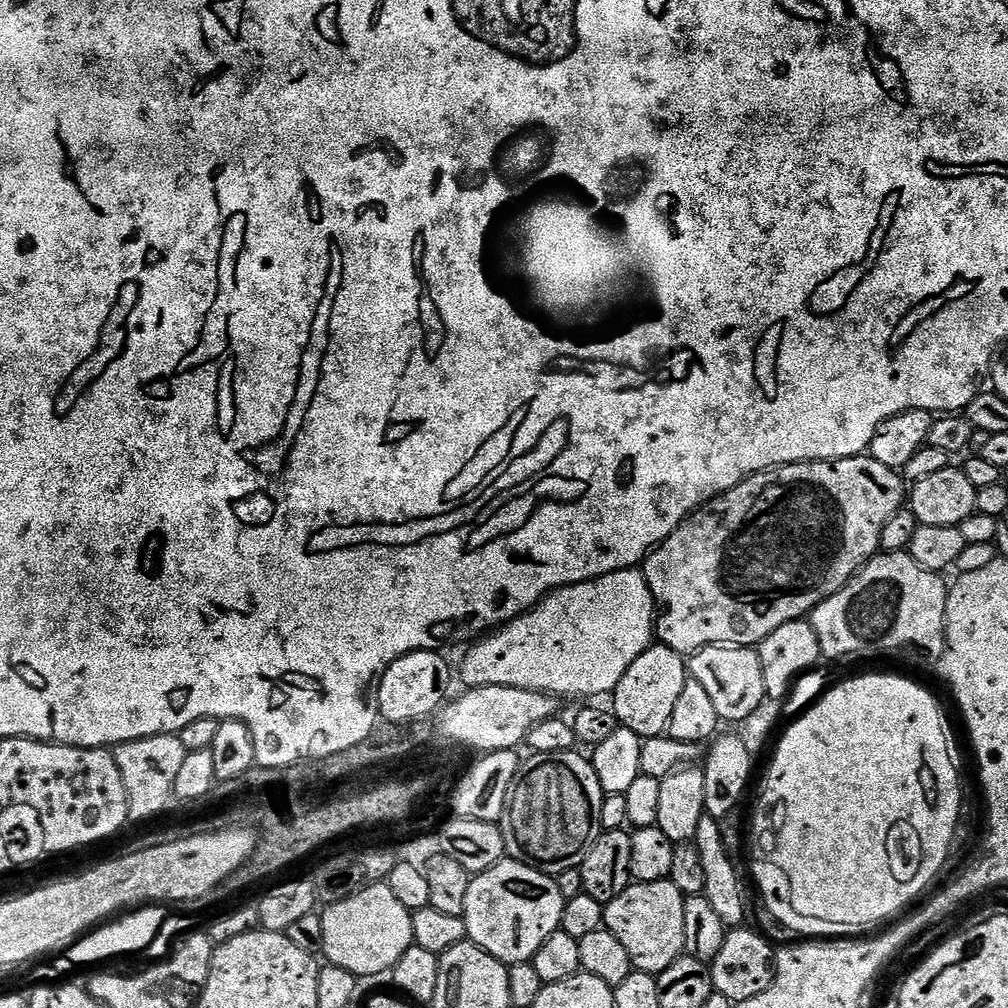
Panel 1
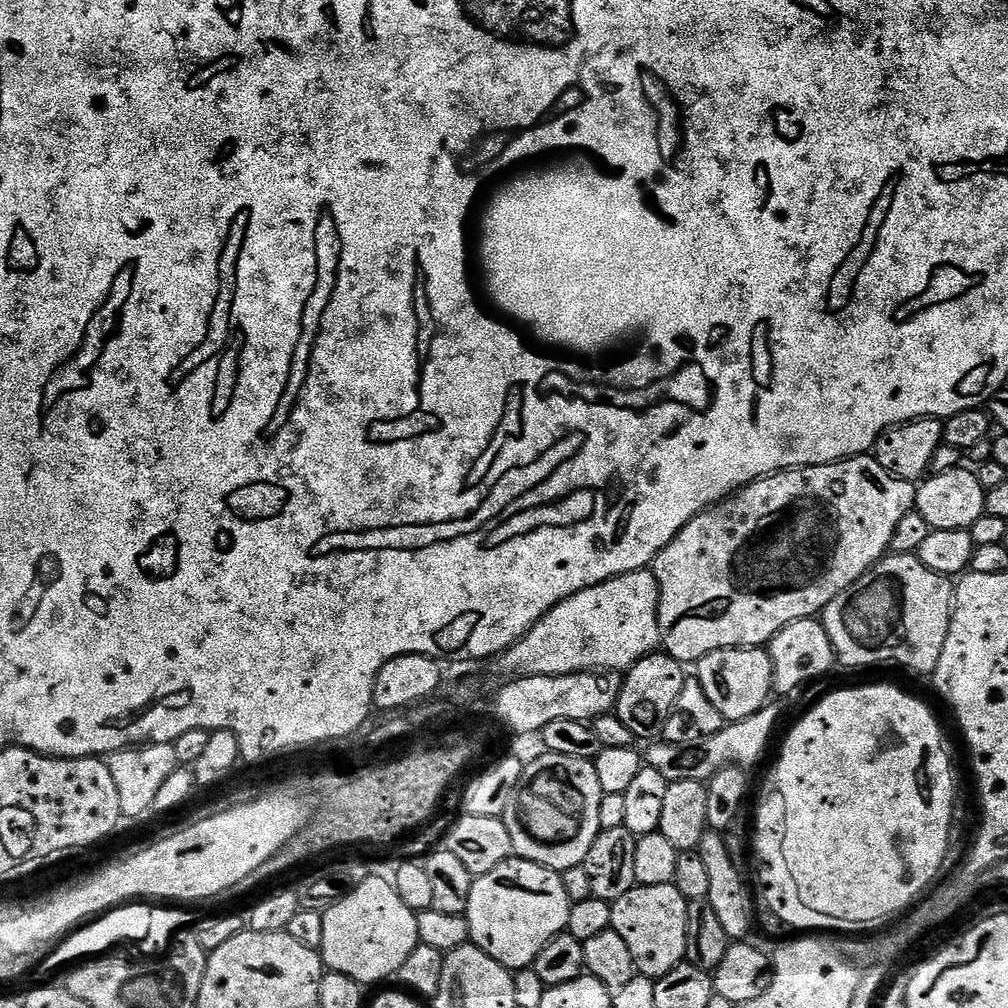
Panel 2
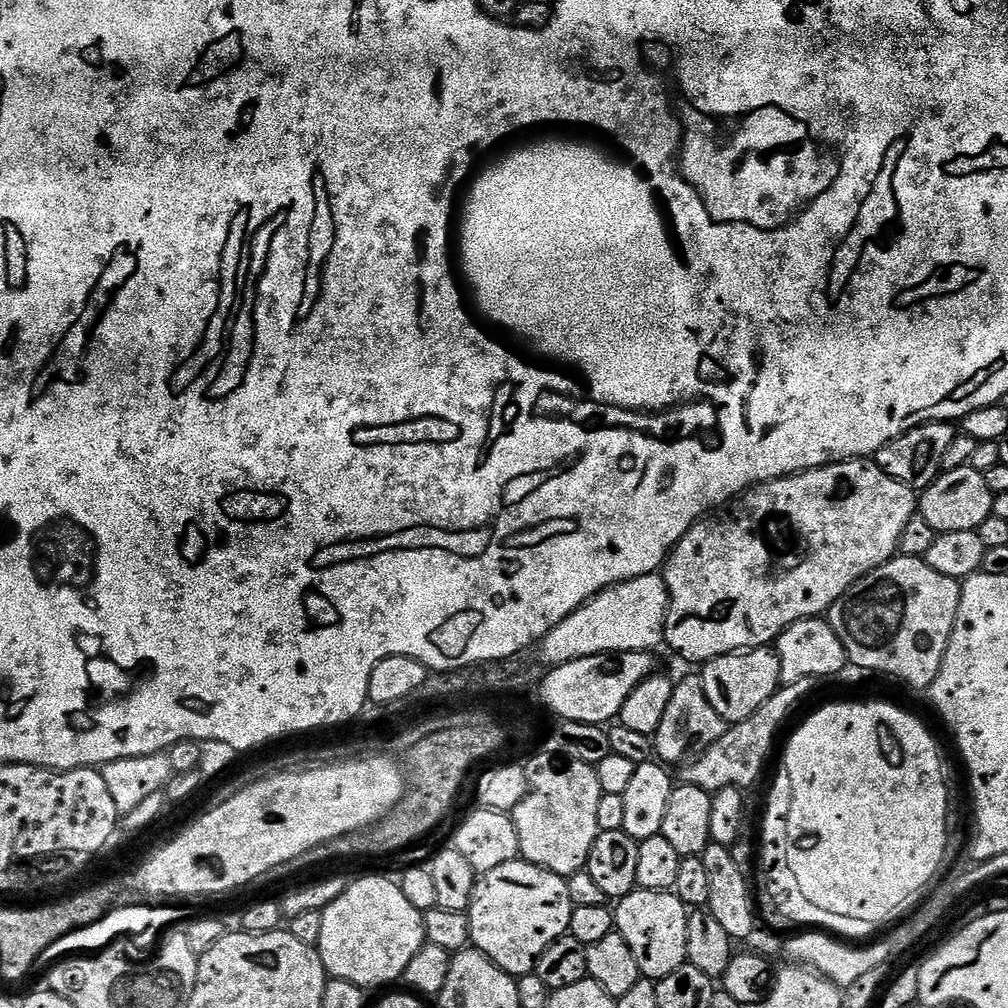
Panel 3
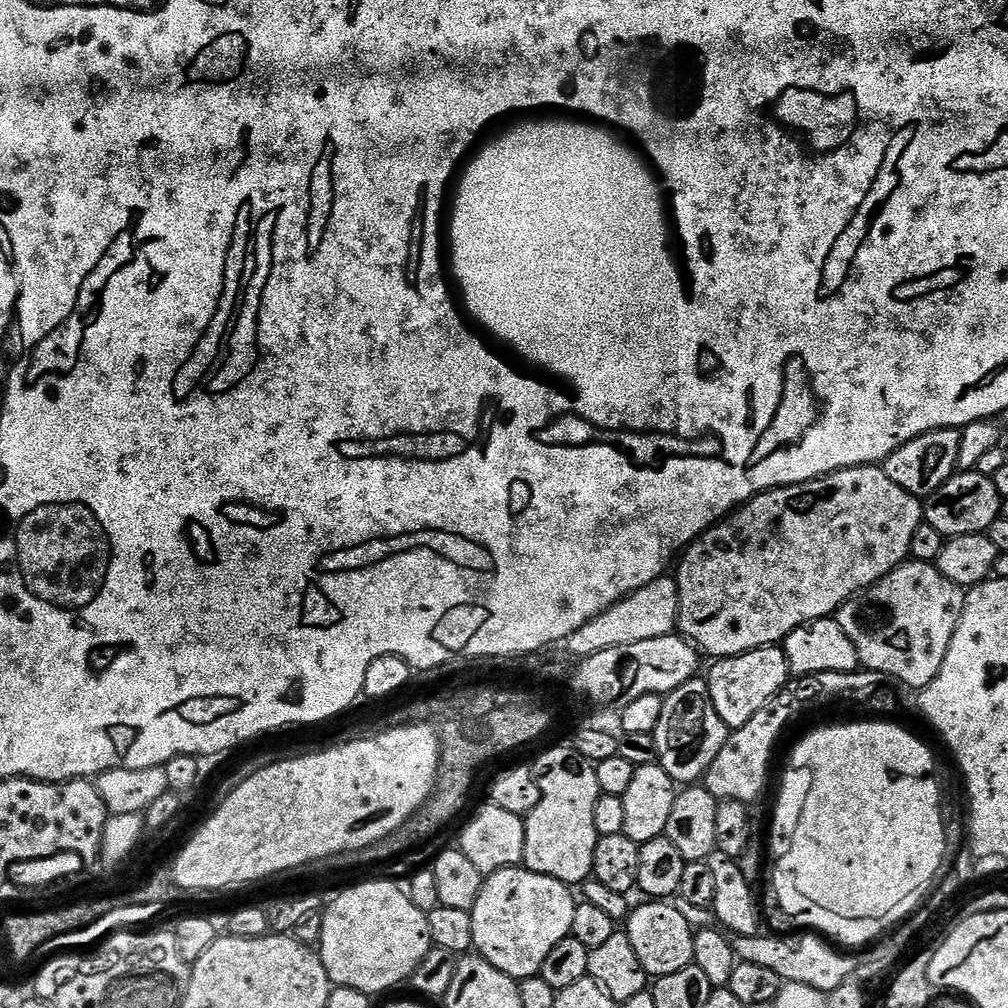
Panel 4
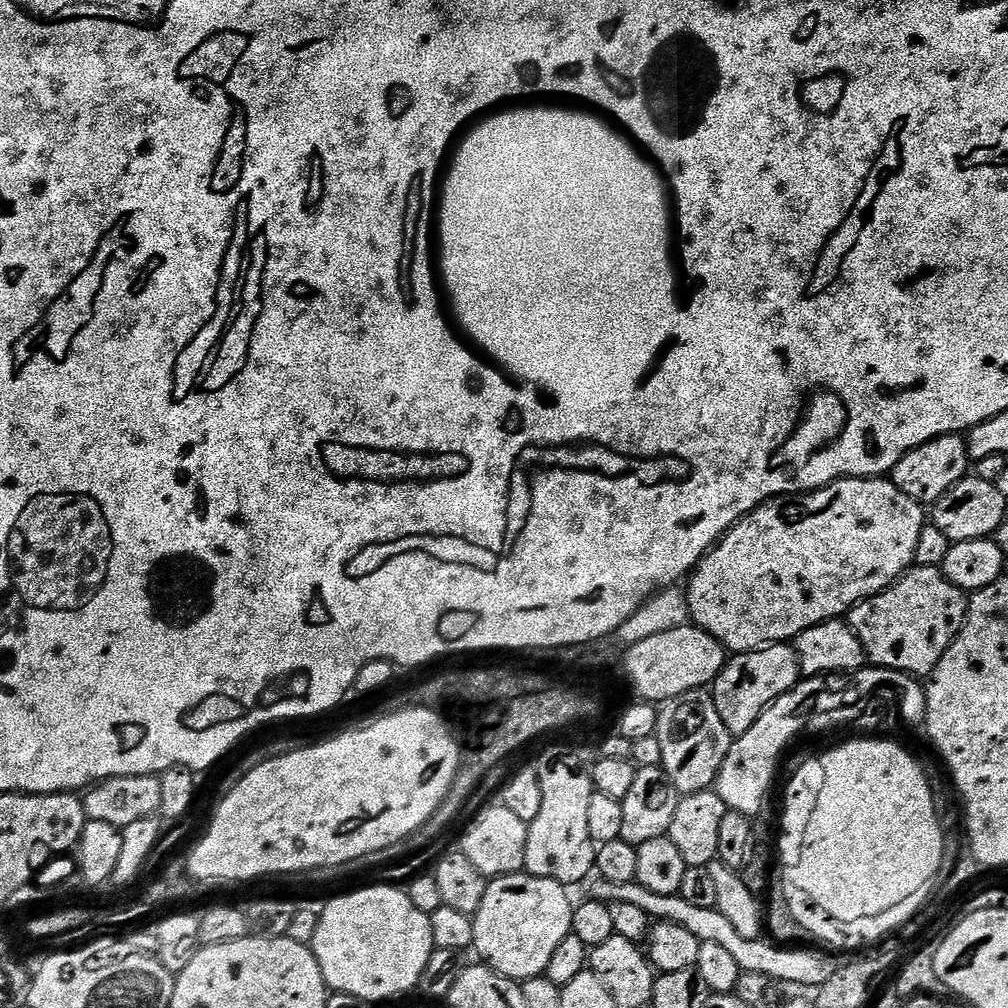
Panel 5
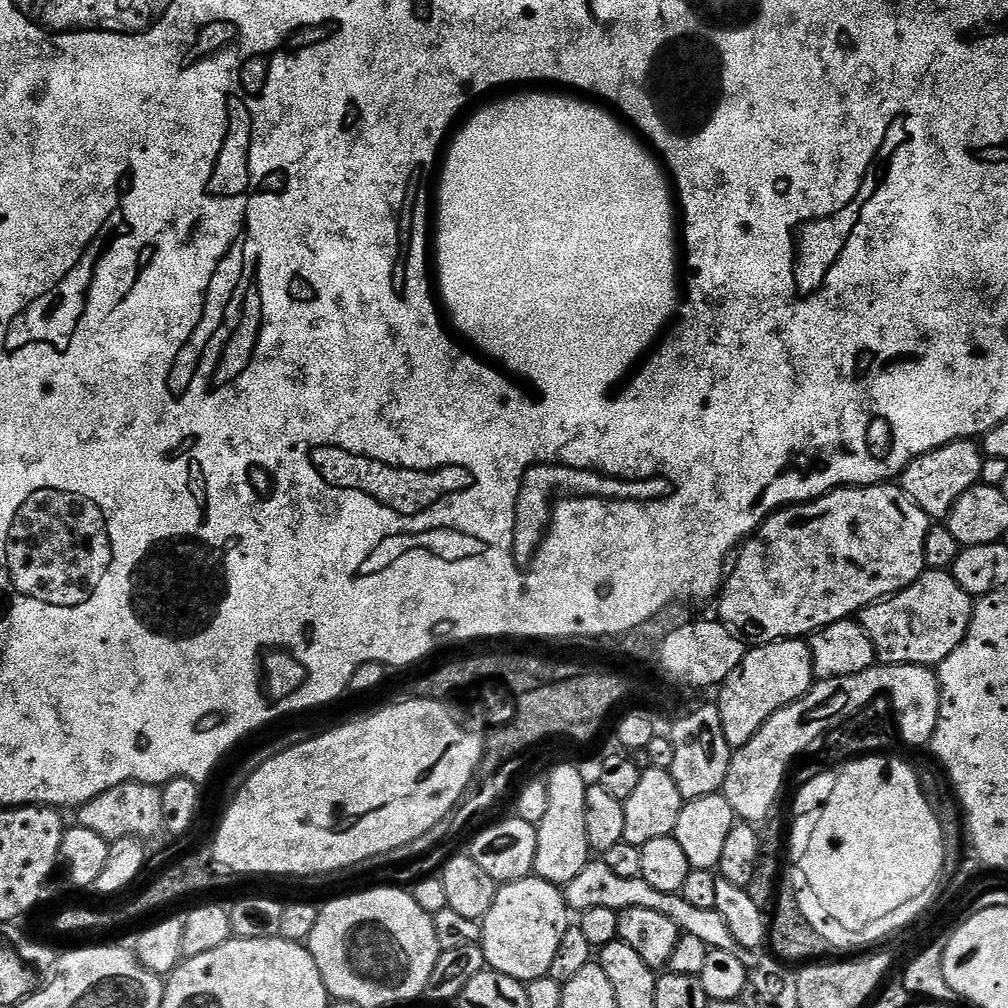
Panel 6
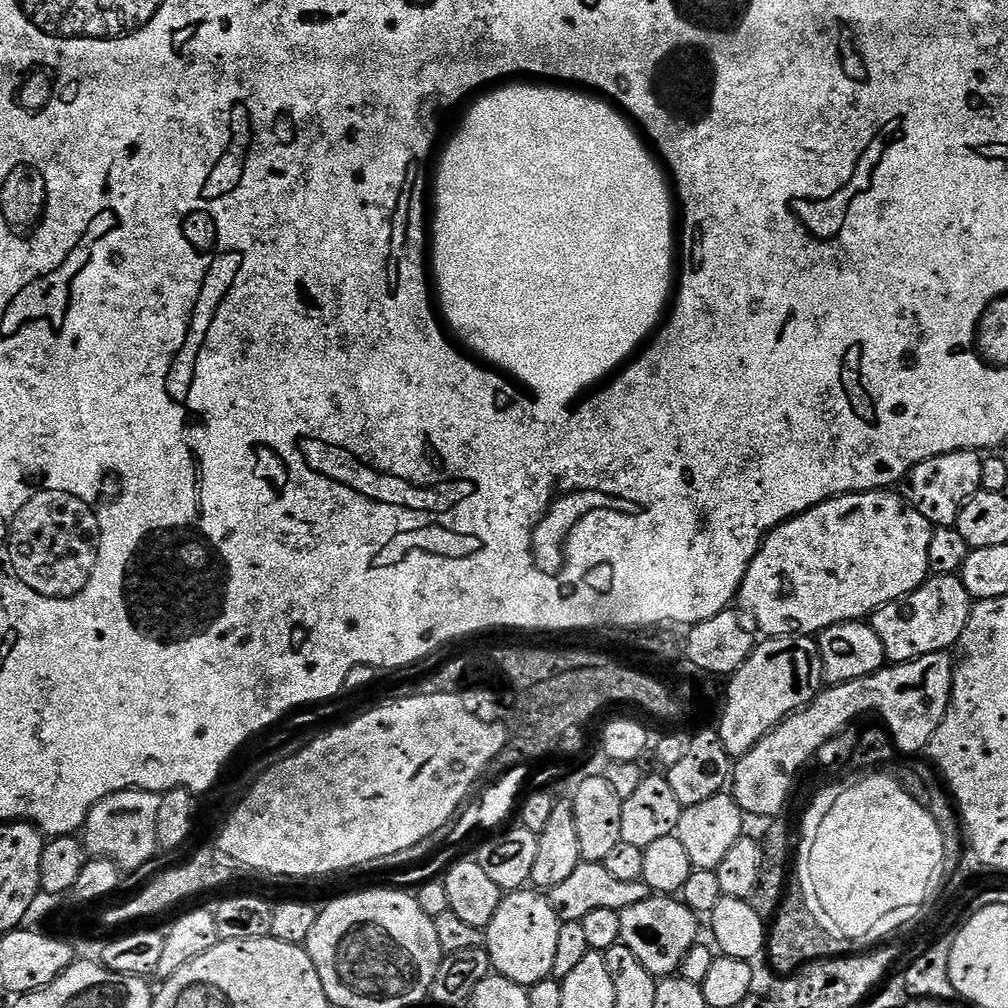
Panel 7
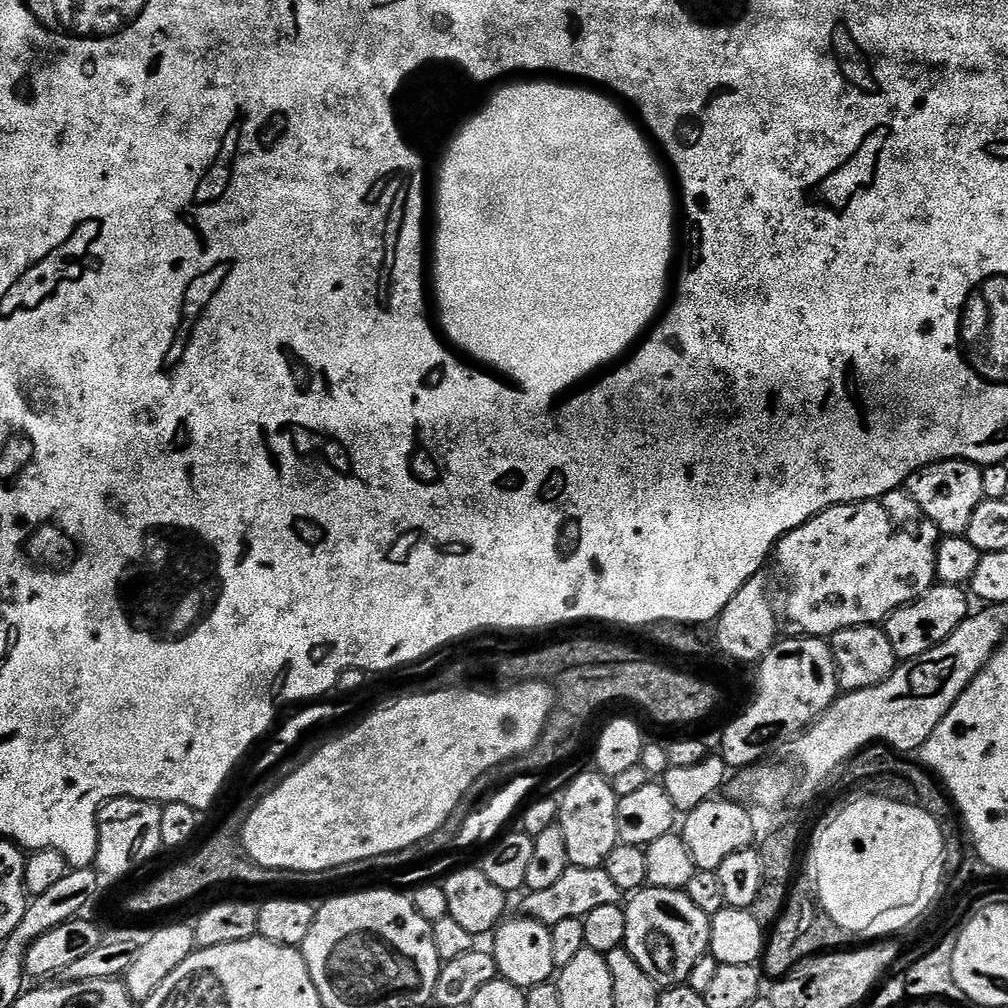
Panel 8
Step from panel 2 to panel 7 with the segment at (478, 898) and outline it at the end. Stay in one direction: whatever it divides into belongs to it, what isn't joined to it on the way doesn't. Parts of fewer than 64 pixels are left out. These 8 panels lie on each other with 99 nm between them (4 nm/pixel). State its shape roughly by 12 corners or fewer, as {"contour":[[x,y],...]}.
{"contour":[[536,890],[509,892],[486,929],[497,973],[549,979],[559,914]]}

